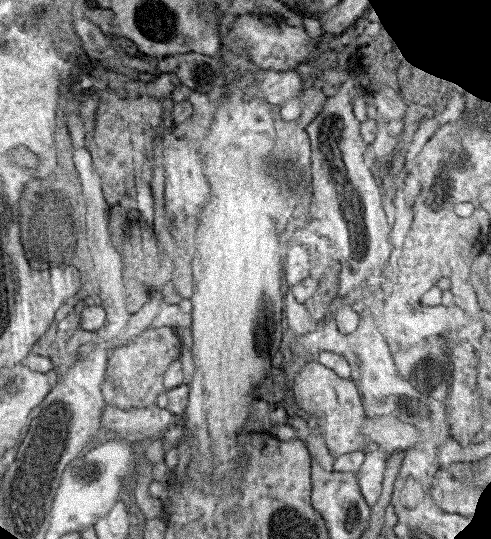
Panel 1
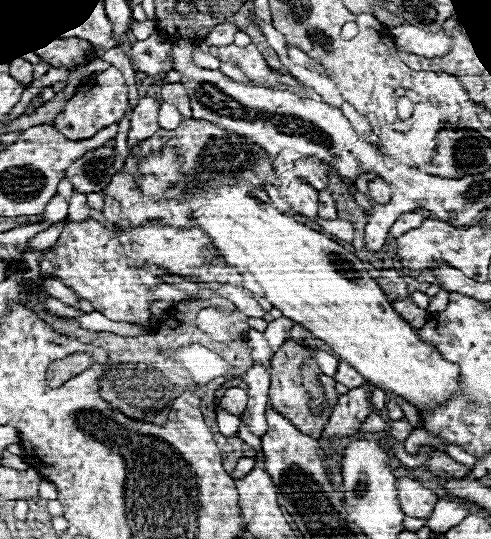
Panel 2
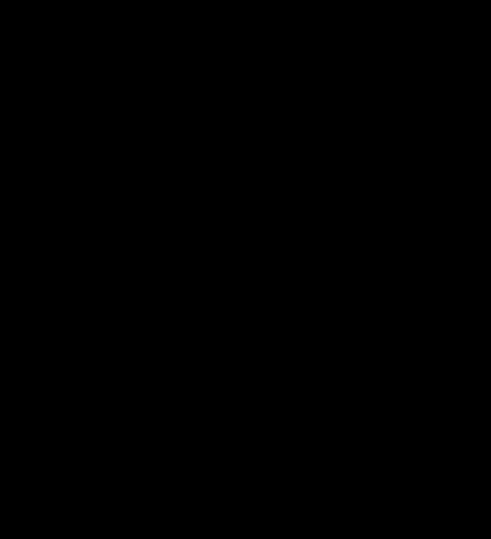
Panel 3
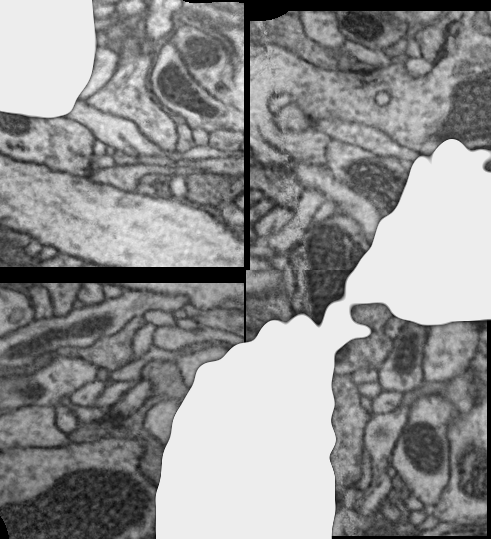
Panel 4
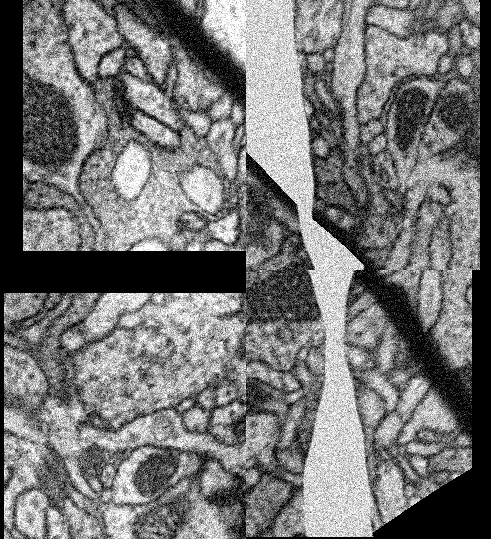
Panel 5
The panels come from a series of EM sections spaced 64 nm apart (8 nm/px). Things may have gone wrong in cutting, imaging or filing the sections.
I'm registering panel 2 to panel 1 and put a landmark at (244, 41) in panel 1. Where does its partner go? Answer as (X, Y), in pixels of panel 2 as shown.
(87, 120)

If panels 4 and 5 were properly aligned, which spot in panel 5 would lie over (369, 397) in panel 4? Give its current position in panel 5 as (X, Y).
(198, 399)

